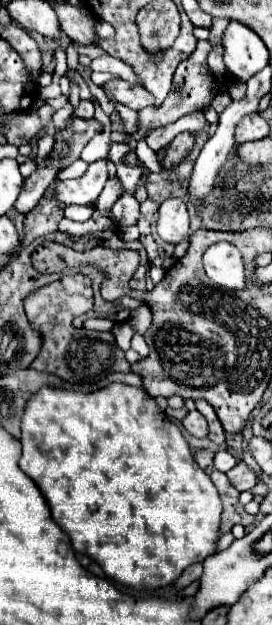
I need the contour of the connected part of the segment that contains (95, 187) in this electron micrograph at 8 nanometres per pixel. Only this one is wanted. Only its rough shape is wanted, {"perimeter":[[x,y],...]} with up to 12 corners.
{"perimeter":[[95,161],[79,179],[57,181],[53,199],[87,205],[107,181],[107,163]]}

